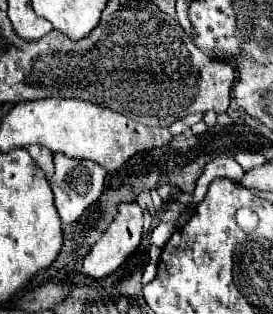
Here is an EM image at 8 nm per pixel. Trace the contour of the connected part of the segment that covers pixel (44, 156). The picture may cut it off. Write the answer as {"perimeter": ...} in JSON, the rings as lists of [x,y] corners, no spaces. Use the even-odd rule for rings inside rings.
{"perimeter":[[[30,145],[26,147],[28,153],[32,155],[32,159],[44,169],[46,177],[52,177],[52,171],[54,171],[54,161],[52,161],[52,151],[48,151],[46,147],[40,147],[40,145]]]}

